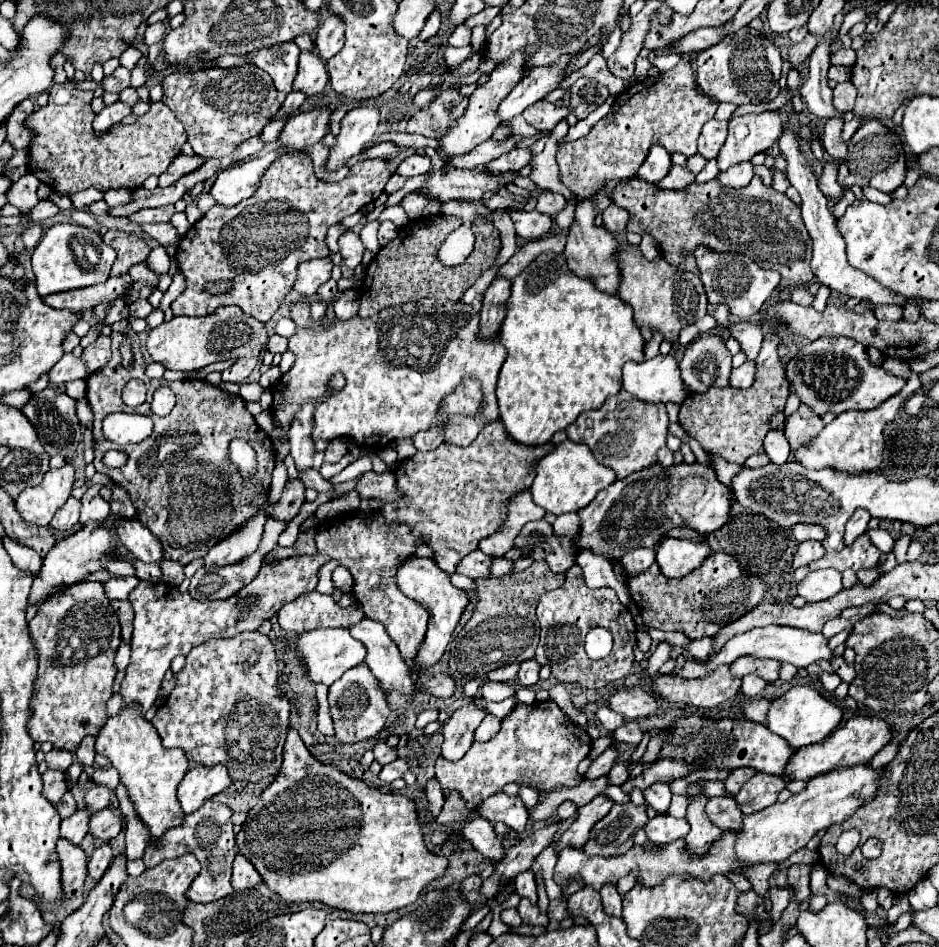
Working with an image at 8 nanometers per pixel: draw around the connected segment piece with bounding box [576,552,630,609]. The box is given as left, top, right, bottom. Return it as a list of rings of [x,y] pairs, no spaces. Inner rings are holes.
[[[580,552],[576,562],[582,568],[586,584],[590,588],[614,589],[621,604],[625,608],[629,608],[630,595],[628,588],[626,583],[616,580],[610,560],[606,560],[604,556],[594,556],[594,552]]]

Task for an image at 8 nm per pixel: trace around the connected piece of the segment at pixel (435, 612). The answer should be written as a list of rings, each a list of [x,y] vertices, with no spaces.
[[[412,556],[408,558],[400,568],[398,568],[398,588],[412,600],[420,602],[428,614],[430,614],[430,620],[428,620],[428,632],[426,632],[426,638],[418,650],[418,656],[412,660],[412,668],[416,670],[426,670],[430,666],[434,666],[442,654],[446,652],[446,646],[452,638],[452,632],[454,628],[458,626],[460,622],[460,616],[464,612],[464,608],[468,606],[470,598],[464,590],[458,590],[456,586],[452,586],[450,582],[450,576],[446,572],[442,572],[438,568],[438,564],[434,564],[434,560],[430,558],[418,558],[418,556]]]

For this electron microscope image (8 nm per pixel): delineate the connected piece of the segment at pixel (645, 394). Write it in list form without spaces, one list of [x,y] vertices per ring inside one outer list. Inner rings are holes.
[[[658,354],[644,362],[626,362],[622,374],[622,388],[642,402],[676,402],[688,396],[684,392],[678,362],[674,356]]]

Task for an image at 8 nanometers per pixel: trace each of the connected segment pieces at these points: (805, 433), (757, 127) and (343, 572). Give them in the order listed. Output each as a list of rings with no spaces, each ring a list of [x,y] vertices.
[[[800,404],[800,408],[786,420],[786,438],[792,448],[798,448],[806,444],[806,440],[812,440],[822,428],[822,418],[816,416],[806,404]]]
[[[786,110],[734,116],[730,120],[728,138],[716,158],[720,172],[734,164],[752,160],[754,154],[766,152],[780,138],[786,120]]]
[[[338,566],[332,573],[334,585],[343,593],[348,593],[352,590],[353,578],[347,568]]]

